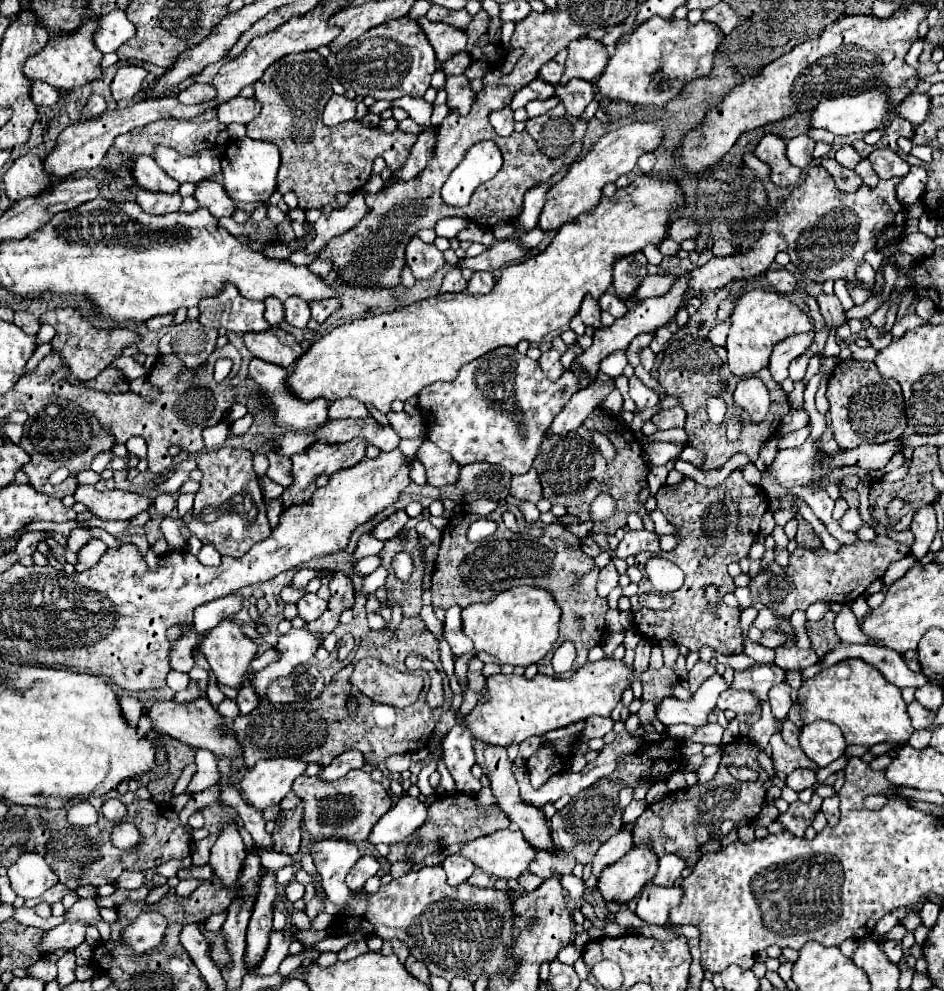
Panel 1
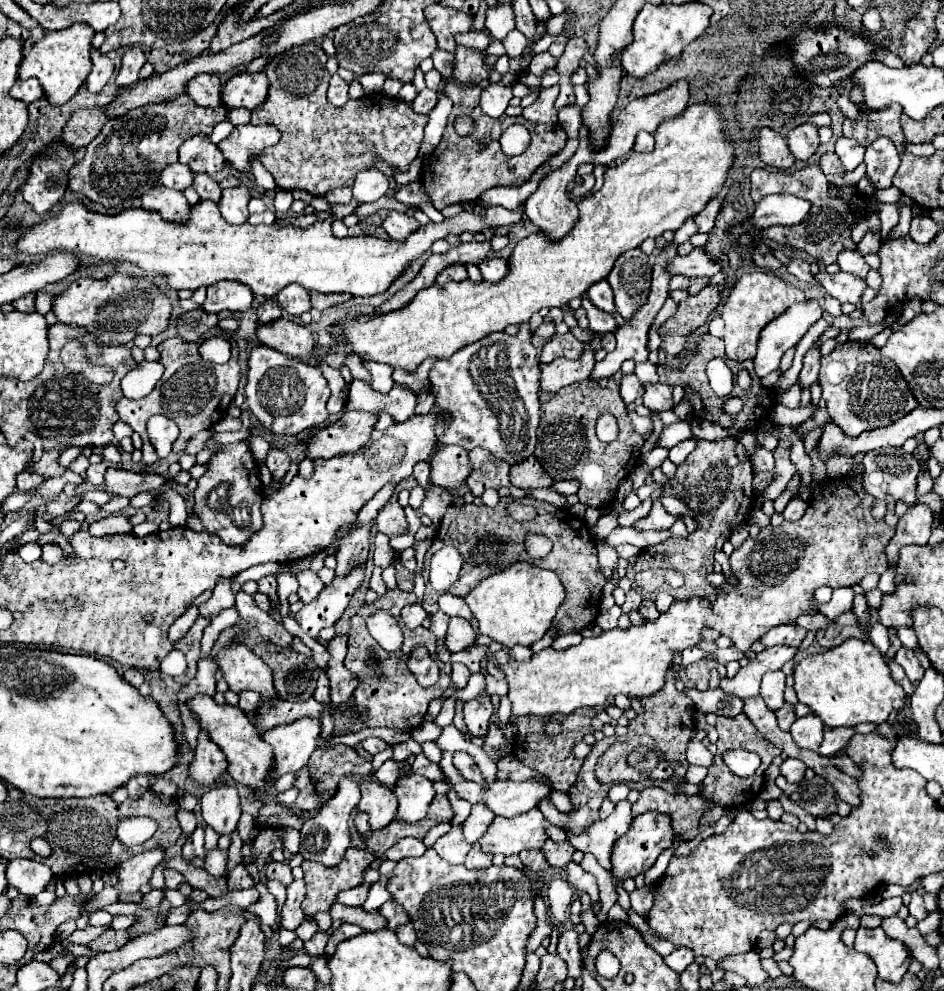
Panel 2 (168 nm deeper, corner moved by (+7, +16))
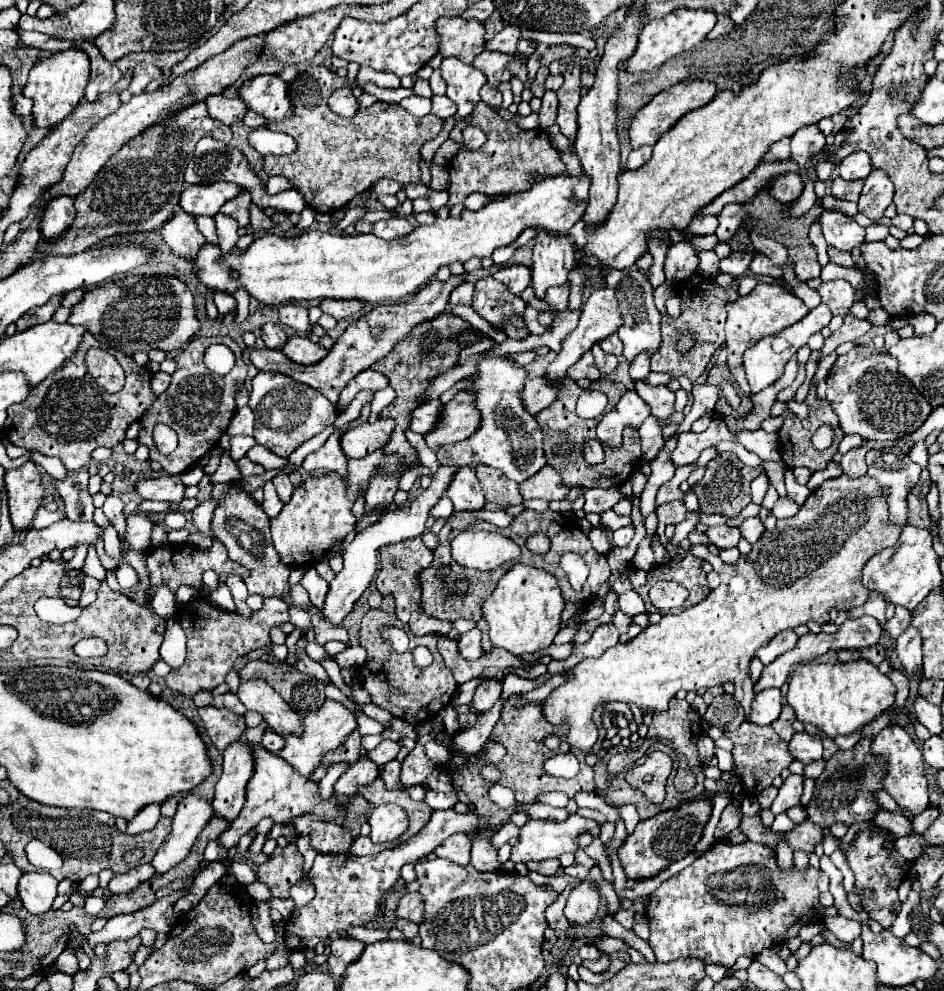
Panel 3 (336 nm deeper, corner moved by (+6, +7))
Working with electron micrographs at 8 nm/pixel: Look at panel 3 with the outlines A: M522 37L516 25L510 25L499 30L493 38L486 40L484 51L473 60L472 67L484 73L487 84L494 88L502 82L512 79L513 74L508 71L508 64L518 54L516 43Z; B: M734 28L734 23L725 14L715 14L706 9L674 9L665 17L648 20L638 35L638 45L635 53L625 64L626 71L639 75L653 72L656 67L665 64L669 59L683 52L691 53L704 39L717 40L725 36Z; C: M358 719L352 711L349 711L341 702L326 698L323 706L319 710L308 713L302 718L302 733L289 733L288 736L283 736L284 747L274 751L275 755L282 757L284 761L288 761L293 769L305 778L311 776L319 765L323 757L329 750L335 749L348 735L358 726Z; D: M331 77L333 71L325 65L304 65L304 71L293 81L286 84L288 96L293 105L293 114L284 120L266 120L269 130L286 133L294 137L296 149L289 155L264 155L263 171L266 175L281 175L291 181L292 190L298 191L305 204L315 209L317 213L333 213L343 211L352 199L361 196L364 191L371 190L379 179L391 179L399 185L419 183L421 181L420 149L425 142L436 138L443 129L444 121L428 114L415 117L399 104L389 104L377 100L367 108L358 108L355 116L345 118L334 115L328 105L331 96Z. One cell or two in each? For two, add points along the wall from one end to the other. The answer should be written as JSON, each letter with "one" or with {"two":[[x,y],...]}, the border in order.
{"A":{"two":[[484,50],[496,50],[513,56]]},"B":{"two":[[716,14],[717,20],[706,35],[706,38]]},"C":"one","D":"one"}

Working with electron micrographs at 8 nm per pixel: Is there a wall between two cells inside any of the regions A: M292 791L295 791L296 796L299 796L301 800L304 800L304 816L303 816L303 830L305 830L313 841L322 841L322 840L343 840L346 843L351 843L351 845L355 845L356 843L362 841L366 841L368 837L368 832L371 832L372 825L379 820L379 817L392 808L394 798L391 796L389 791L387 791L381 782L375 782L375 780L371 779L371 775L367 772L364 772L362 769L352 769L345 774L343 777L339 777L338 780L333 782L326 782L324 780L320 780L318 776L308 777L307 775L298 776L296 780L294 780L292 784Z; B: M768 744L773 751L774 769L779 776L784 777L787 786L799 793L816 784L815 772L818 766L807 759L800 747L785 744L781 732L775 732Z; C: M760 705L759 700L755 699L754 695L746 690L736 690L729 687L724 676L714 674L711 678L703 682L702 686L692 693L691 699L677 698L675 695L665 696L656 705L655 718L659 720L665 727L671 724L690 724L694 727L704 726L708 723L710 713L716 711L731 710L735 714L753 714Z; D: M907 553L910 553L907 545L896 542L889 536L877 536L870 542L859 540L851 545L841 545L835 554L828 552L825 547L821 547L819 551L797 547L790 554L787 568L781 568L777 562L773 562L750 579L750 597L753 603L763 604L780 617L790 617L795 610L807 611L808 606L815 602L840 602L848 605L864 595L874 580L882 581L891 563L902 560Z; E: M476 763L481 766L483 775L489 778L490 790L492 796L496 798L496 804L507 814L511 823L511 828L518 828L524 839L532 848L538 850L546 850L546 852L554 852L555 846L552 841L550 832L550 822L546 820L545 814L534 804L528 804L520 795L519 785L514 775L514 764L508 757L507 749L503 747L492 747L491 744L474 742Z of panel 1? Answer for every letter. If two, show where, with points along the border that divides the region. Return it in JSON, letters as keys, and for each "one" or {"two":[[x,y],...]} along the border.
{"A":"one","B":{"two":[[815,771],[809,767],[800,766],[794,768],[784,777]]},"C":{"two":[[730,687],[716,699],[715,708],[717,710]]},"D":"one","E":"one"}

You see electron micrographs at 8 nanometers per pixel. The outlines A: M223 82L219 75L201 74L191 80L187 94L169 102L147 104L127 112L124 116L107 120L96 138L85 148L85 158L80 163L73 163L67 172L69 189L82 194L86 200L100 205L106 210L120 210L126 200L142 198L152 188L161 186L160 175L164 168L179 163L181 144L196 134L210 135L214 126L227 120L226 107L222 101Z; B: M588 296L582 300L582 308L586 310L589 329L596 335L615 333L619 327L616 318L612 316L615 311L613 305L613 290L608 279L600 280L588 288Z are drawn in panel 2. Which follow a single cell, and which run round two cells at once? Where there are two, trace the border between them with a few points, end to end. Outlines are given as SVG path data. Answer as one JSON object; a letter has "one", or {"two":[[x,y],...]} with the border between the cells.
{"A":{"two":[[187,95],[199,105],[224,106]]},"B":{"two":[[588,297],[587,299],[594,306],[611,314]]}}

